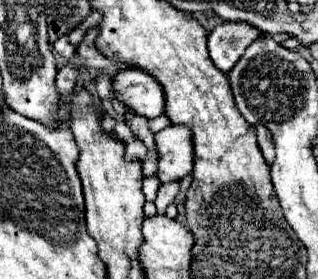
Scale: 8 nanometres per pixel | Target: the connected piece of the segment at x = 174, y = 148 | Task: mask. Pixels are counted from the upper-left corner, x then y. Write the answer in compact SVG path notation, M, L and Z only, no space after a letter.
M169 125L155 135L159 151L159 171L161 183L179 181L193 171L193 141L191 129L187 125Z

